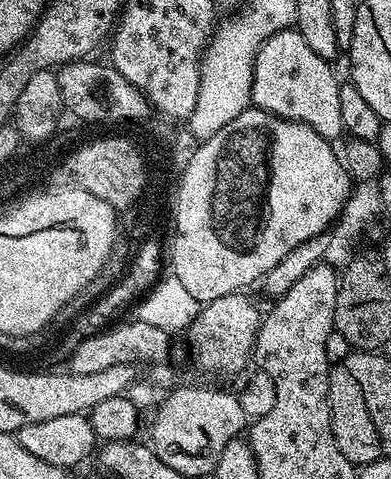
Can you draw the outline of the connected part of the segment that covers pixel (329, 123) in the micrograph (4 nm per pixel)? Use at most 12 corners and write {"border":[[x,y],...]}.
{"border":[[294,27],[255,55],[251,104],[344,135],[341,80]]}

